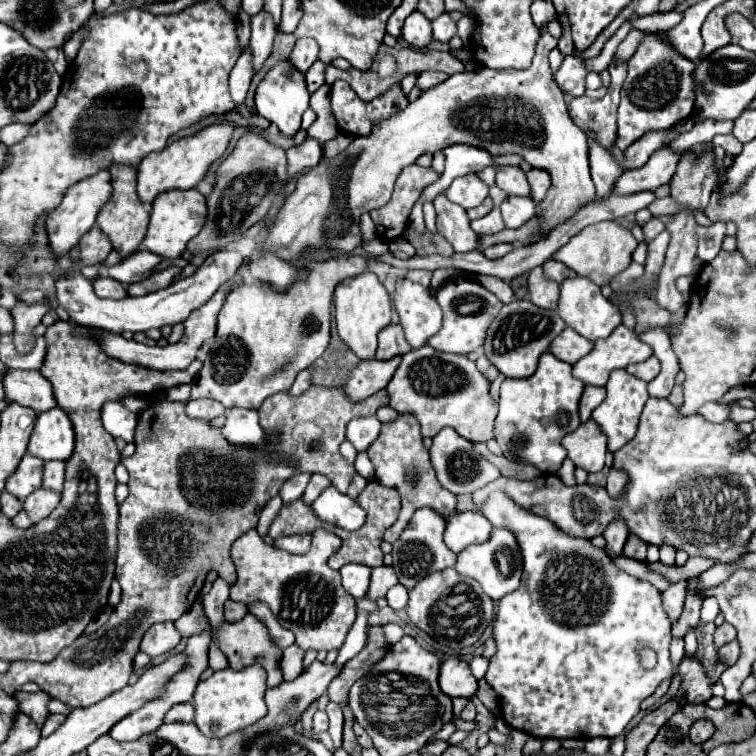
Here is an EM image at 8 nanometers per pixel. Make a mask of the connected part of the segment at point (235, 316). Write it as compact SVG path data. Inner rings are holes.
M337 256L335 260L321 262L309 266L309 278L307 282L297 282L291 292L281 294L273 292L273 288L265 284L239 284L233 288L219 312L219 324L217 324L217 336L211 352L205 358L205 364L197 378L193 380L191 400L197 398L211 398L221 402L227 410L241 406L257 410L265 398L287 392L293 386L295 376L309 368L327 348L329 336L331 336L331 300L333 290L337 282L349 276L359 276L369 268L367 258L363 256Z

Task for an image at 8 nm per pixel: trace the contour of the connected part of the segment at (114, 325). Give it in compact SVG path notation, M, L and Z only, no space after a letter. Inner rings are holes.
M75 250L67 252L67 256L71 256L73 262L65 272L59 274L59 278L55 282L57 300L69 312L73 322L77 322L81 326L95 326L101 330L109 330L113 334L121 334L125 330L139 332L139 330L149 330L149 328L161 328L165 324L173 326L173 324L183 322L189 316L189 312L203 306L219 290L219 286L223 282L233 278L235 272L239 270L239 266L243 264L243 256L239 252L223 250L223 252L211 254L193 276L181 278L163 290L157 290L157 292L141 296L141 298L129 296L125 300L111 300L111 298L95 296L93 284L81 274L81 262L75 258Z

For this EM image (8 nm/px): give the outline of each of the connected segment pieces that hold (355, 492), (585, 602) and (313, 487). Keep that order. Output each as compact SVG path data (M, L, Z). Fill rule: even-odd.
M353 474L353 478L351 478L351 484L349 484L349 488L347 488L347 496L351 496L351 498L357 498L361 492L363 492L363 488L367 486L367 478L363 478L363 476L359 476L359 474Z
M493 492L477 510L493 526L503 526L517 534L525 566L519 590L503 596L497 604L493 624L497 652L485 674L485 680L499 694L505 722L535 738L589 740L595 736L619 736L639 712L639 704L671 674L671 624L661 606L661 592L653 584L615 568L605 550L595 548L589 540L565 536L553 522L521 508L505 492ZM645 646L657 652L657 668L647 670L641 666L639 650Z
M313 474L313 476L311 476L311 482L309 482L309 488L305 490L303 500L305 500L307 504L313 504L313 502L317 500L317 496L319 496L325 488L329 488L329 486L331 486L331 480L329 480L327 476L323 476L323 474Z

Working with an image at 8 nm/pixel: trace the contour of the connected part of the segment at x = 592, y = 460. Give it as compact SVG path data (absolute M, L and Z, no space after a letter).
M593 420L581 424L575 432L567 434L563 438L563 446L567 448L569 458L577 468L583 468L585 472L603 470L607 454L607 436Z

